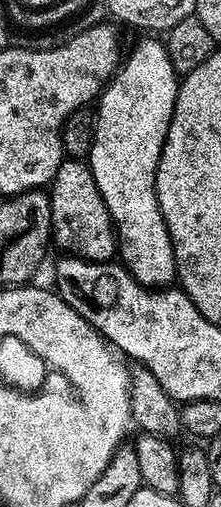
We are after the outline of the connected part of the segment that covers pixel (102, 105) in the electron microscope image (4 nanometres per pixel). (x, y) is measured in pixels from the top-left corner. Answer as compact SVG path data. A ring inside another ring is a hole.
M147 36L131 50L131 55L122 59L121 65L111 75L110 82L103 87L102 94L94 107L95 135L93 148L89 155L89 165L93 172L93 180L97 180L97 188L109 208L119 240L118 257L127 271L142 286L163 288L176 281L175 257L173 244L167 231L165 220L161 216L161 208L157 204L155 177L157 164L161 160L161 152L165 144L165 136L169 132L169 124L173 120L173 108L177 104L180 75L176 74L169 60L169 52L162 41L154 42L154 37Z

